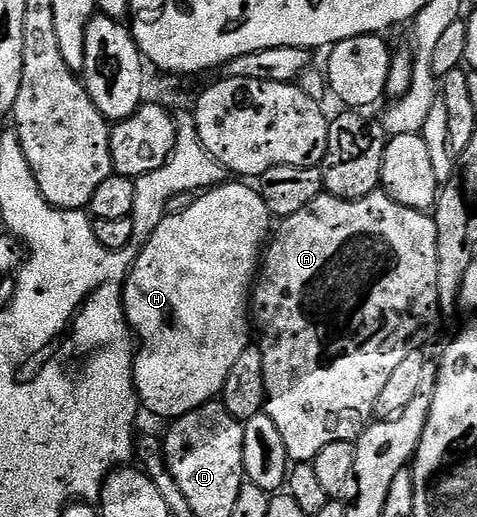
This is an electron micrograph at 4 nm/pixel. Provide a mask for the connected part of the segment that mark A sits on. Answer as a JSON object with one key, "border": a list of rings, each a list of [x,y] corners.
{"border":[[[377,189],[361,199],[339,199],[327,193],[314,197],[306,209],[298,209],[290,217],[279,220],[270,242],[262,255],[258,274],[250,292],[250,319],[254,331],[260,334],[258,346],[262,353],[262,369],[266,377],[266,397],[263,414],[274,421],[274,426],[286,445],[286,453],[292,463],[311,463],[334,441],[351,443],[373,422],[376,402],[386,386],[386,380],[394,374],[394,368],[410,353],[424,349],[440,327],[440,298],[438,297],[438,229],[431,214],[415,211]]]}

